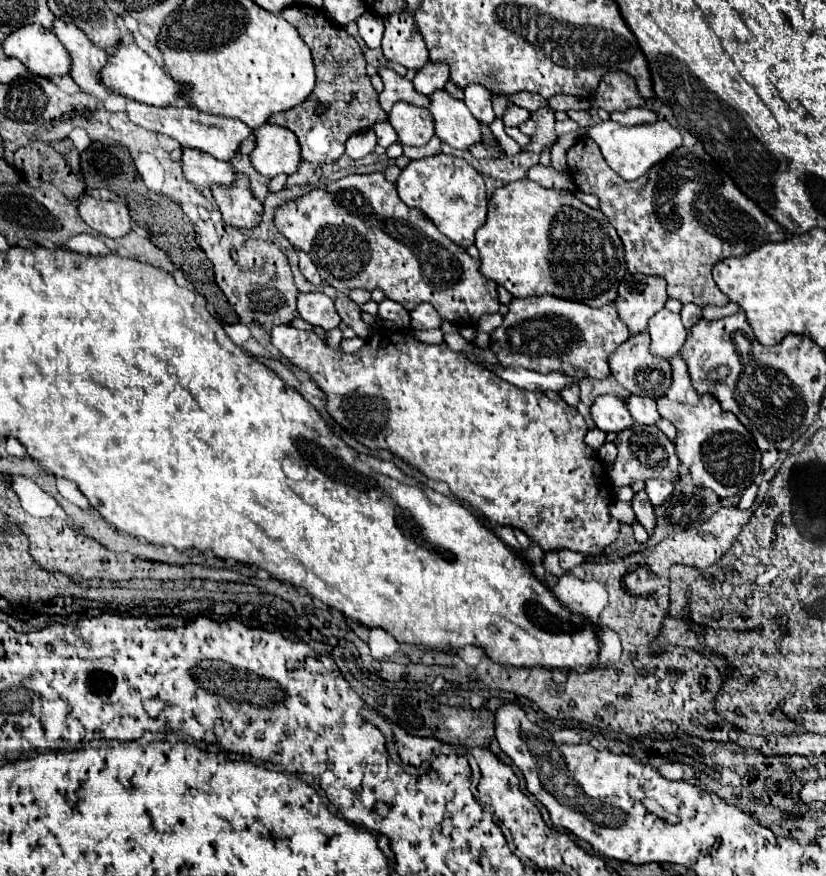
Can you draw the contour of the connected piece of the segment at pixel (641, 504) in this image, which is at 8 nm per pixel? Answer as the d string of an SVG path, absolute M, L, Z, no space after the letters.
M644 490L634 494L632 510L636 514L636 520L646 528L648 534L652 534L652 530L654 530L654 508L652 508L652 504L650 504L650 500L648 500Z

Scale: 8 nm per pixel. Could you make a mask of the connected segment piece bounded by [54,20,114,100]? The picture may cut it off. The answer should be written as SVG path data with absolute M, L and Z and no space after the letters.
M56 20L54 32L72 56L74 82L84 92L96 96L98 100L106 100L108 96L114 96L114 92L108 92L108 88L104 88L104 84L100 84L100 68L104 68L104 64L108 62L108 52L102 48L96 48L88 40L88 36L74 24Z

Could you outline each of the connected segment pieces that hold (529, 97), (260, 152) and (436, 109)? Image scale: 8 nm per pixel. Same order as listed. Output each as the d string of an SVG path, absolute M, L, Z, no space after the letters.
M516 92L510 96L510 102L514 102L516 106L522 106L530 112L546 106L546 100L542 96L536 96L536 94L530 94L530 92Z
M264 124L252 132L256 136L256 148L250 154L252 166L266 178L278 174L294 174L302 160L296 134L288 128Z
M446 90L432 92L428 100L428 112L432 114L436 136L442 138L442 142L450 144L456 150L466 150L482 140L478 120L470 114L462 100L456 100Z

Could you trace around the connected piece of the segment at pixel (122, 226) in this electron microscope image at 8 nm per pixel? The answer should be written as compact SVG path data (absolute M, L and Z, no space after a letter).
M80 196L78 200L80 218L96 232L108 238L120 238L132 228L128 206L112 200L98 200L94 196Z

